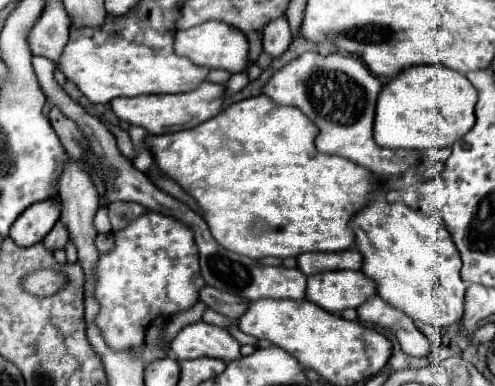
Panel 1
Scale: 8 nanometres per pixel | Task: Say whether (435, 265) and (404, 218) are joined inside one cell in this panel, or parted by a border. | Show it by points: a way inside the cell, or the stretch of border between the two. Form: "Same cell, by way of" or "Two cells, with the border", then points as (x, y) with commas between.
Same cell, by way of (411, 244)

